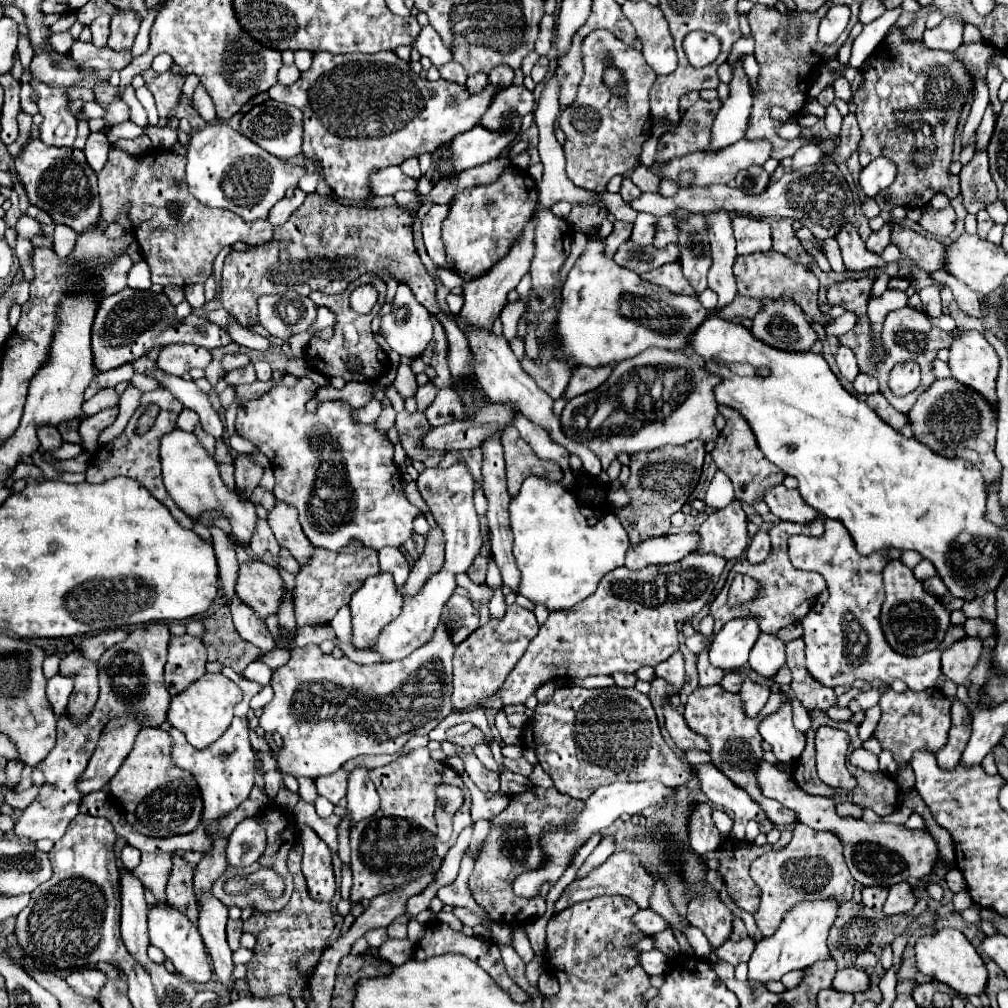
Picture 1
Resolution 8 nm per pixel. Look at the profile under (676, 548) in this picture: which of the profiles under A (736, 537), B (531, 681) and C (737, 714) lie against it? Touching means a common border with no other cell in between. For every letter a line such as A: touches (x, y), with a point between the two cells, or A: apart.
A: touches (698, 541)
B: touches (656, 564)
C: apart

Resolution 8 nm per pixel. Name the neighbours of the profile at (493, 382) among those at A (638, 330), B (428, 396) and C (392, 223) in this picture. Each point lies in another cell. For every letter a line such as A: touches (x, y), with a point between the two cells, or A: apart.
A: touches (535, 381)
B: apart
C: touches (469, 347)

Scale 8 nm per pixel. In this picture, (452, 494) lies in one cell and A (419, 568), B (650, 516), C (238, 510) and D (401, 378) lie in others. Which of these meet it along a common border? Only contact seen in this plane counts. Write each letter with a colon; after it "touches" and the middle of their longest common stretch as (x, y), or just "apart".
A: touches (443, 537)
B: apart
C: apart
D: apart

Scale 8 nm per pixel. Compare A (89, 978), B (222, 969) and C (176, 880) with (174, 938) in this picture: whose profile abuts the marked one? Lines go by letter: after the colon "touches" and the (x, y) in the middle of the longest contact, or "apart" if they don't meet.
A: apart
B: touches (206, 950)
C: touches (182, 912)

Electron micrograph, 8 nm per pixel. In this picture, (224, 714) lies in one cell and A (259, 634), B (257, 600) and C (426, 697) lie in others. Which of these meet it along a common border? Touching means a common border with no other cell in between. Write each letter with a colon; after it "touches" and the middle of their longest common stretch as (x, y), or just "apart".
A: apart
B: apart
C: apart

